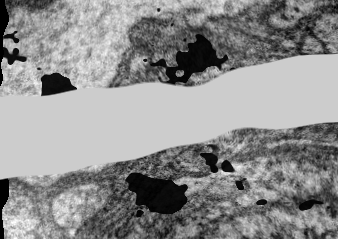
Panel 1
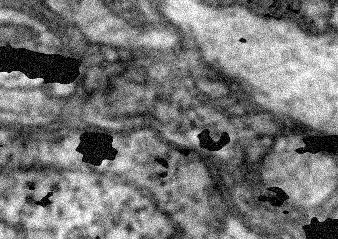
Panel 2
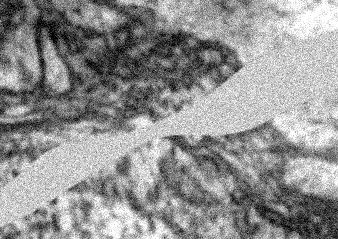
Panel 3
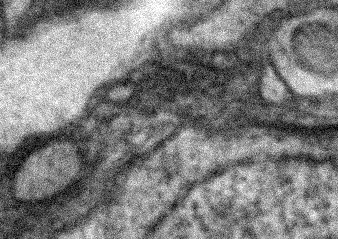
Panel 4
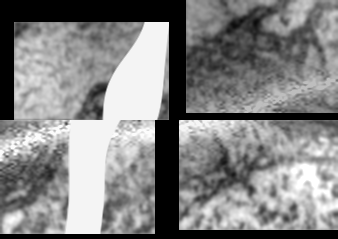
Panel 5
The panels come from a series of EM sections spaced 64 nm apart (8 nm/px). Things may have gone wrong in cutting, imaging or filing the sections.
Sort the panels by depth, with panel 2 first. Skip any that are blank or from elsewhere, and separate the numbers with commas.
2, 4, 3, 5, 1

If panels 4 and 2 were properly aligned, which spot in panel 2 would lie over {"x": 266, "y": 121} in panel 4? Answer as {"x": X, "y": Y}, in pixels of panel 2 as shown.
{"x": 72, "y": 117}

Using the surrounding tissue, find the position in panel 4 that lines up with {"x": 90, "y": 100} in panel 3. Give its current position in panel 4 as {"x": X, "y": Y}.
{"x": 240, "y": 108}

